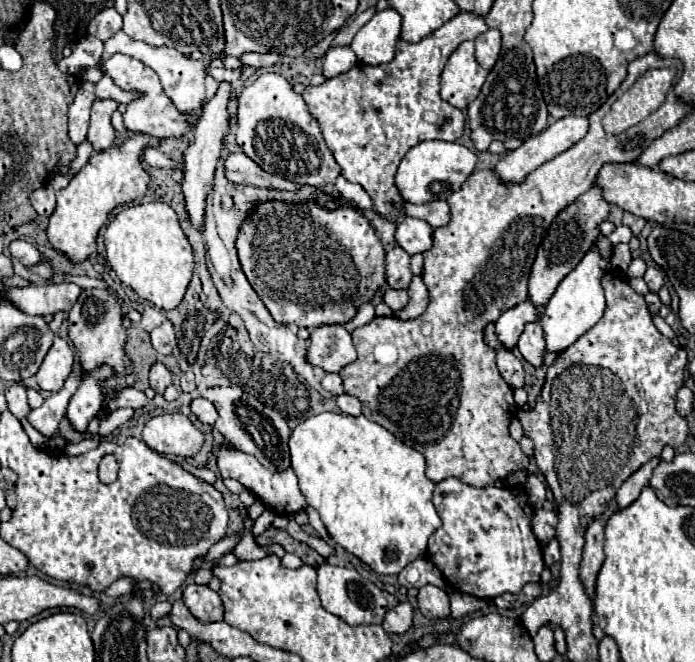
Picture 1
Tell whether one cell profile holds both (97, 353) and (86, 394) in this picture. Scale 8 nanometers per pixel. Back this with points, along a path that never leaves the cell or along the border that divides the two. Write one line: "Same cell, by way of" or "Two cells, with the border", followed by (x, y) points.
Two cells, with the border (82, 379), (102, 365), (107, 365), (112, 370), (111, 377), (102, 381), (102, 406), (100, 413), (95, 418)

